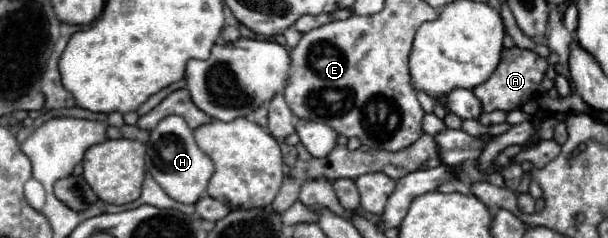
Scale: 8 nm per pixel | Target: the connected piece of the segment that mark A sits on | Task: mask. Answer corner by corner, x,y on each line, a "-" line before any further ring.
518,46
504,48
502,50
502,60
500,60
498,68
494,70
494,74
486,82
476,86
472,92
480,100
484,112
494,112
494,110
512,112
512,110
518,110
522,104
526,104
538,92
546,70
548,70
548,60
538,56
536,52
522,50

